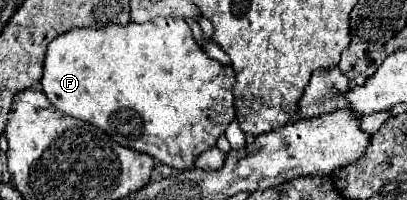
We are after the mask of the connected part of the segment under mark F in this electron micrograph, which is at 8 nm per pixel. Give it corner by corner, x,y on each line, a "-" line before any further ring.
155,18
155,20
149,20
149,22
143,22
143,24
135,24
135,22
129,22
127,26
103,26
103,28
73,28
73,30
67,30
63,32
61,36
57,36
49,46
47,46
47,54
45,54
45,72
43,72
43,78
41,78
41,88
45,92
45,96
59,108
63,110
65,114
69,116
75,116
83,122
89,122
89,124
95,124
99,126
101,130
105,130
117,144
125,146
125,148
131,148
131,150
137,150
137,152
143,152
143,154
149,154
153,160
161,162
161,164
167,164
171,168
177,168
177,170
189,170
193,168
193,162
195,158
213,148
215,146
215,140
219,138
219,134
227,128
227,124
235,118
235,110
233,110
233,84
235,84
235,74
233,74
233,68
231,66
223,66
219,64
217,60
209,58
199,46
197,42
193,40
193,34
191,34
191,28
185,20
179,20
179,18

